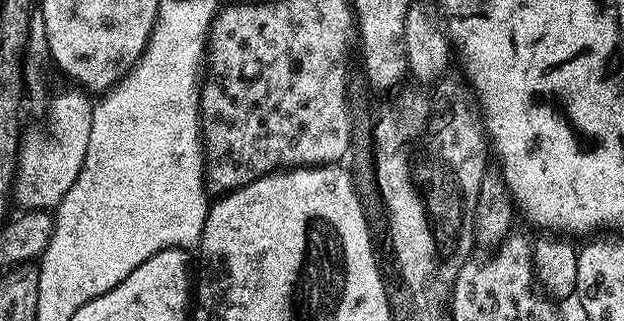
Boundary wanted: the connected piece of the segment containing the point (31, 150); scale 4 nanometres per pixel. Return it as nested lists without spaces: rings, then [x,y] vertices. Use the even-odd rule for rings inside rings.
[[[78,88],[73,89],[66,90],[51,100],[50,107],[46,110],[46,123],[43,126],[38,126],[35,130],[30,131],[27,129],[21,135],[21,149],[16,159],[16,202],[17,205],[19,202],[26,210],[53,211],[64,200],[68,188],[72,188],[72,184],[76,184],[82,171],[84,156],[88,152],[88,136],[92,136],[92,116],[95,103],[89,93]]]

